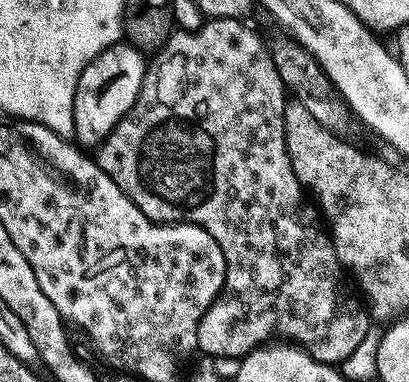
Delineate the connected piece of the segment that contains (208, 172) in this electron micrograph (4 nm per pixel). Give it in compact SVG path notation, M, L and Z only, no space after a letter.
M213 18L204 21L203 25L197 27L196 30L176 29L172 32L167 38L167 43L163 45L163 49L158 51L159 62L152 61L148 65L147 74L143 77L141 84L141 92L133 108L129 108L129 112L109 132L107 138L99 143L97 161L100 168L113 180L113 184L117 184L117 188L121 188L121 192L125 192L125 196L129 196L129 200L133 200L133 204L137 204L137 208L141 208L141 212L145 212L145 216L152 222L164 224L192 222L194 226L205 228L209 236L217 240L225 256L227 275L219 297L199 321L198 349L204 355L210 355L216 360L222 360L222 358L239 360L244 354L250 354L252 350L258 350L260 346L272 340L286 340L306 350L318 362L340 364L349 357L357 344L360 344L369 332L369 326L367 326L369 314L360 295L353 289L343 265L339 262L335 245L331 243L331 235L325 229L325 222L320 211L313 205L312 199L305 193L305 188L293 172L293 164L289 160L289 152L285 144L285 124L283 123L283 109L287 106L289 98L285 93L281 76L271 59L268 43L266 46L246 26L247 24L246 21L237 18Z

